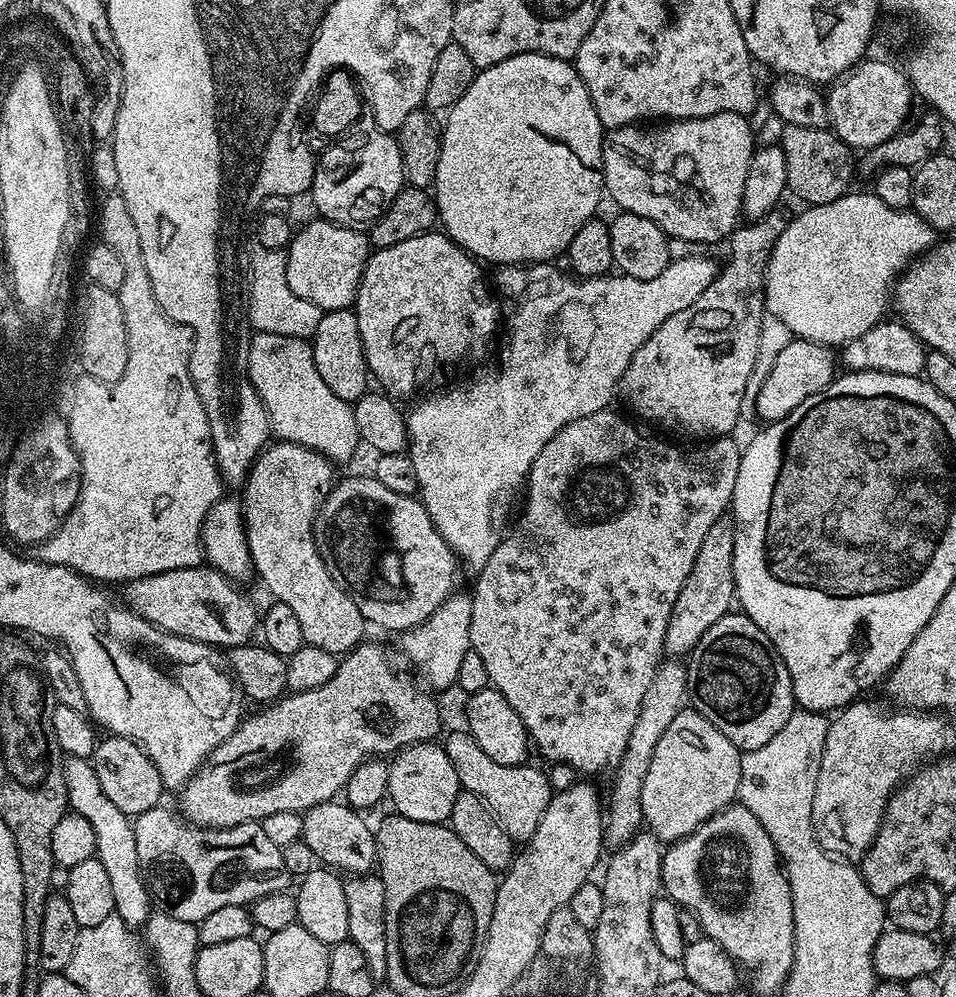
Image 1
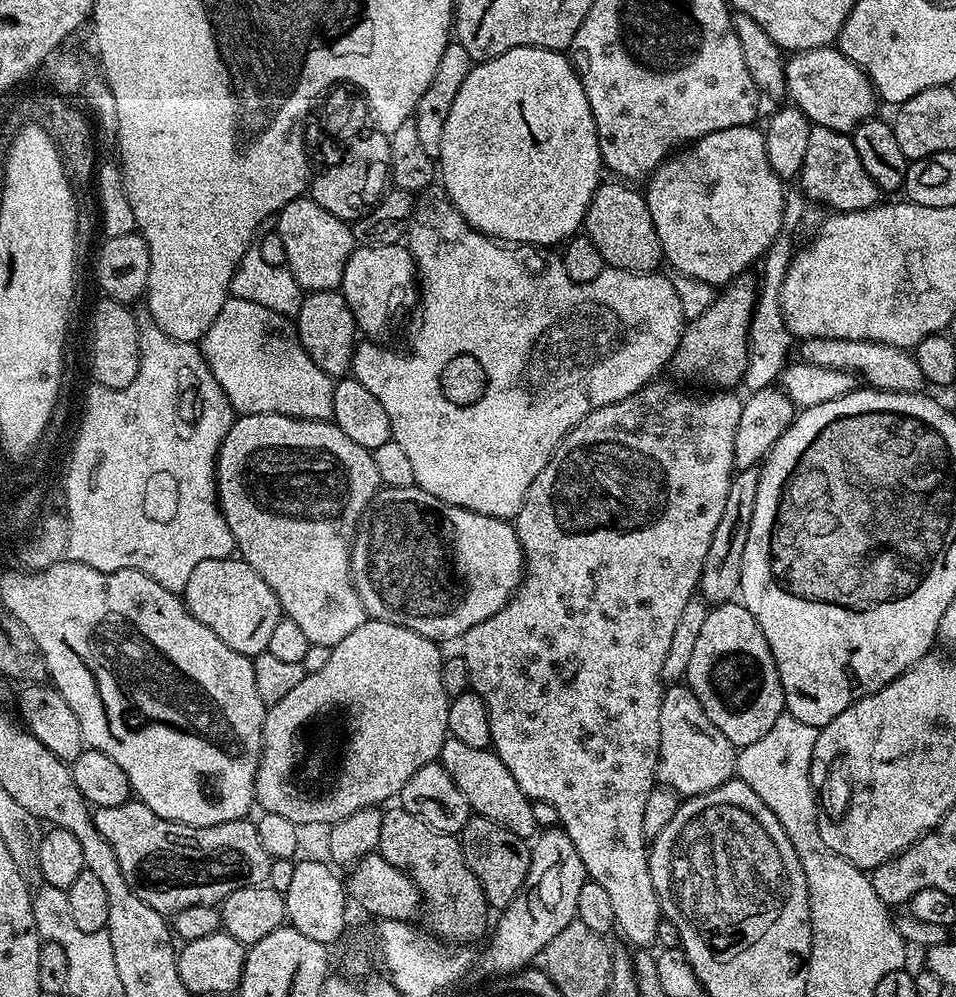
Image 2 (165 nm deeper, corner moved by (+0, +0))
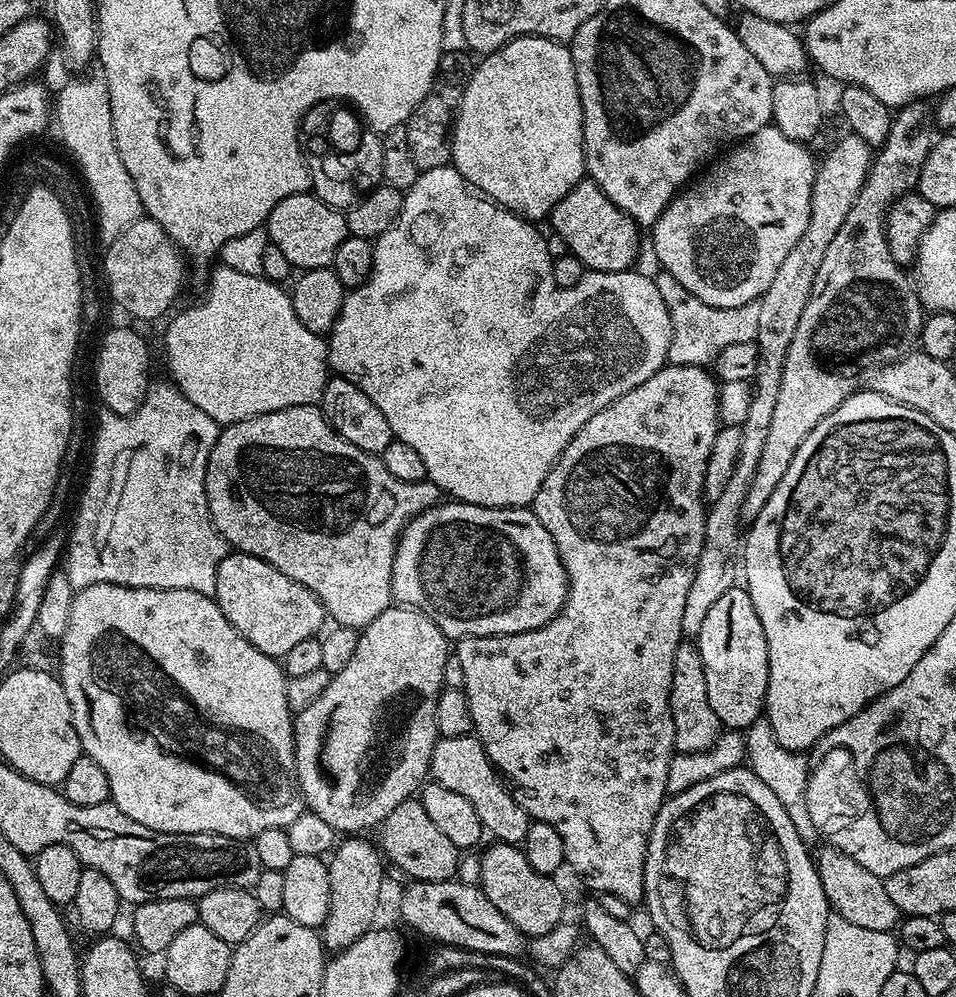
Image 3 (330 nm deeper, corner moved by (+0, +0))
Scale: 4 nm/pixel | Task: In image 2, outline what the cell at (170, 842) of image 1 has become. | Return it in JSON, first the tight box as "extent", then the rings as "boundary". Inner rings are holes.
{"extent":[92,798,272,914],"boundary":[[[135,798],[122,806],[96,808],[92,821],[114,850],[122,878],[154,910],[175,914],[188,906],[219,905],[226,894],[267,881],[272,860],[262,850],[262,841],[251,819],[231,820],[218,826],[186,826],[158,818],[150,806]]]}

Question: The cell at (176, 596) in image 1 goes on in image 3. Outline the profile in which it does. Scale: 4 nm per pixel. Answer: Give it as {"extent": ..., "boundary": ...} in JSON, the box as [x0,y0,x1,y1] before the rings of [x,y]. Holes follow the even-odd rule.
{"extent":[214,550,326,658],"boundary":[[[232,550],[226,558],[222,558],[216,575],[214,599],[222,614],[226,614],[226,622],[230,622],[230,626],[234,626],[234,630],[238,630],[238,634],[246,638],[246,642],[250,642],[250,646],[273,658],[283,658],[297,642],[304,642],[311,636],[319,637],[326,624],[324,607],[313,592],[306,590],[306,586],[286,578],[282,570],[262,562],[262,558],[254,558],[245,552]]]}

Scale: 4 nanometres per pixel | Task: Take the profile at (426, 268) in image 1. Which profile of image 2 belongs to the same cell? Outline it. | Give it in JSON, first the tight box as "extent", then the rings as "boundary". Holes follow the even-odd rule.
{"extent":[339,243,418,342],"boundary":[[[403,243],[395,244],[361,244],[353,247],[350,258],[346,262],[346,270],[342,274],[339,291],[343,292],[346,302],[356,319],[357,329],[364,332],[369,341],[380,342],[388,336],[404,320],[404,308],[417,303],[418,300],[418,273],[416,260]]]}

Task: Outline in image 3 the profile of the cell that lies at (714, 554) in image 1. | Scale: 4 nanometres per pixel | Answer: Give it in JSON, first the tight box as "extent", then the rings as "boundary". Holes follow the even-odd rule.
{"extent":[740,102,934,522],"boundary":[[[920,102],[905,104],[893,115],[886,142],[879,145],[862,190],[856,196],[854,206],[850,206],[850,214],[846,214],[846,222],[838,226],[838,234],[834,234],[834,239],[822,257],[822,266],[818,266],[814,290],[810,290],[806,310],[802,310],[802,318],[798,318],[798,327],[794,329],[794,338],[790,341],[790,350],[786,350],[782,382],[778,386],[778,403],[770,417],[770,431],[766,434],[762,454],[758,457],[758,468],[754,470],[754,478],[740,507],[741,521],[751,522],[758,518],[758,514],[762,514],[762,506],[766,506],[766,502],[770,502],[770,494],[778,490],[778,482],[782,482],[782,474],[790,470],[790,462],[794,462],[794,454],[798,446],[802,446],[806,434],[810,434],[810,430],[814,430],[814,426],[818,426],[826,414],[838,410],[846,398],[856,393],[861,387],[856,375],[863,368],[879,370],[886,364],[902,359],[917,347],[926,312],[916,296],[913,281],[904,277],[905,269],[896,264],[890,254],[884,220],[888,217],[890,205],[899,196],[904,196],[919,185],[922,166],[934,143],[933,137],[928,137],[930,112],[922,105]]]}

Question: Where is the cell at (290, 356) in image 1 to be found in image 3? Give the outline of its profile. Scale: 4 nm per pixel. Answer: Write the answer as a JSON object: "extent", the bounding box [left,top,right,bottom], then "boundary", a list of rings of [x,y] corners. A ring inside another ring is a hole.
{"extent":[164,264,330,426],"boundary":[[[220,264],[212,272],[212,281],[208,284],[208,297],[205,298],[204,304],[196,304],[193,308],[186,309],[185,312],[178,313],[179,311],[177,311],[167,321],[169,324],[168,329],[164,332],[164,360],[168,363],[169,374],[172,375],[169,376],[171,383],[179,388],[183,396],[190,398],[190,402],[194,402],[194,406],[198,406],[198,410],[203,410],[205,414],[210,414],[210,418],[214,418],[216,424],[227,426],[262,414],[277,412],[290,406],[319,405],[320,399],[324,397],[324,387],[328,385],[330,379],[328,341],[321,333],[306,330],[306,326],[302,326],[302,321],[298,318],[298,314],[294,314],[291,295],[285,289],[283,292],[280,288],[283,287],[277,281],[268,280],[265,276],[241,274],[239,270],[230,270],[230,266]]]}

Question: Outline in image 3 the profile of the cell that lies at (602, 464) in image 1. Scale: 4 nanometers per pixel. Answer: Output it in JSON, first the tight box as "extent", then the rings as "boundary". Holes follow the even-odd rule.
{"extent":[454,363,718,906],"boundary":[[[669,363],[646,378],[642,386],[634,386],[634,390],[622,394],[622,398],[613,404],[598,410],[598,414],[594,414],[594,418],[590,418],[590,422],[578,430],[563,454],[556,459],[556,465],[550,474],[546,474],[530,505],[538,522],[542,522],[550,538],[554,538],[560,561],[568,575],[568,596],[562,610],[550,623],[538,630],[505,636],[466,636],[454,648],[465,675],[463,689],[470,706],[474,734],[483,742],[486,754],[501,777],[520,787],[514,792],[518,803],[527,810],[532,820],[541,820],[558,830],[567,867],[572,867],[593,888],[593,893],[618,894],[618,898],[633,906],[639,905],[644,899],[648,835],[666,799],[666,774],[670,771],[676,747],[674,718],[670,714],[670,682],[674,674],[674,654],[684,636],[682,609],[686,607],[686,590],[690,590],[690,582],[694,582],[698,554],[702,554],[704,545],[704,527],[708,517],[703,497],[704,479],[706,462],[718,431],[717,395],[717,381],[707,367]]]}

